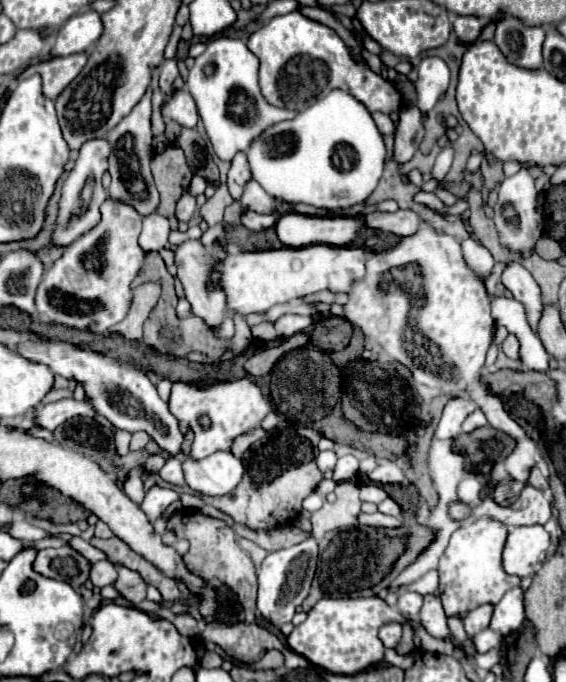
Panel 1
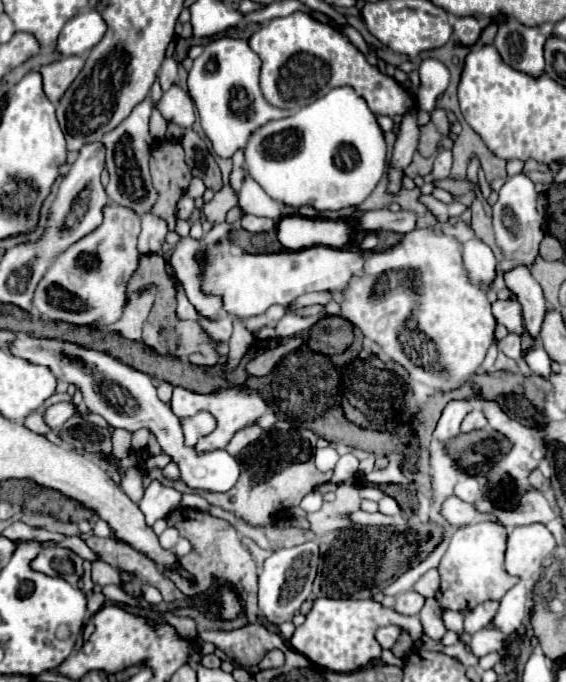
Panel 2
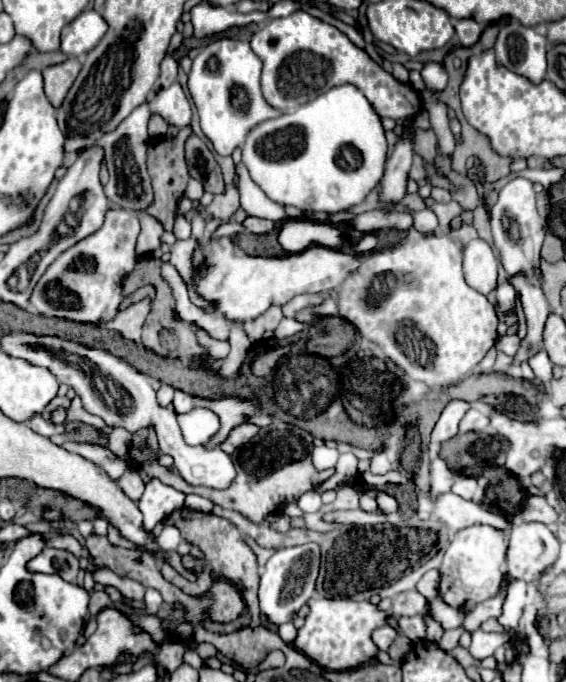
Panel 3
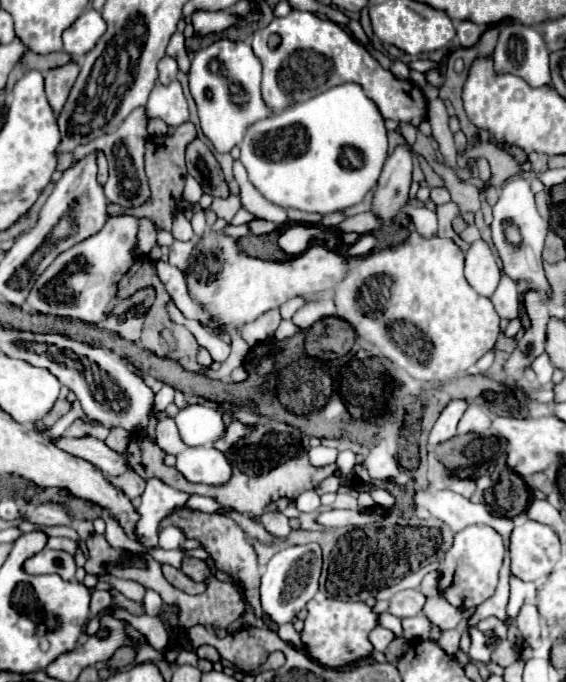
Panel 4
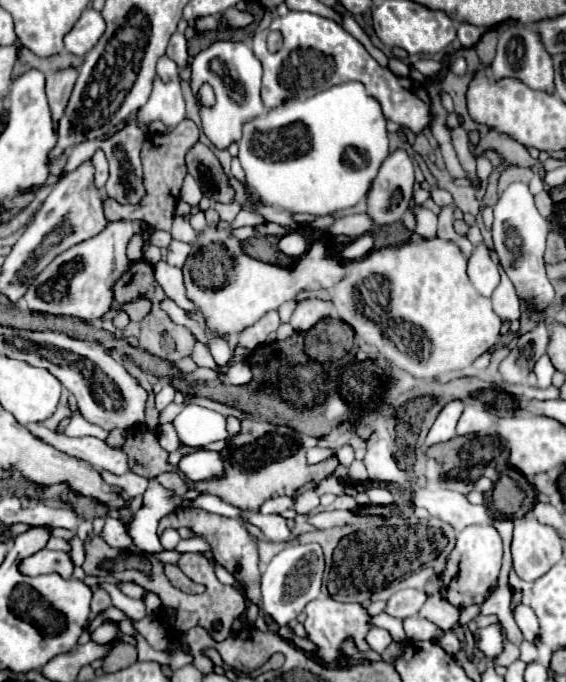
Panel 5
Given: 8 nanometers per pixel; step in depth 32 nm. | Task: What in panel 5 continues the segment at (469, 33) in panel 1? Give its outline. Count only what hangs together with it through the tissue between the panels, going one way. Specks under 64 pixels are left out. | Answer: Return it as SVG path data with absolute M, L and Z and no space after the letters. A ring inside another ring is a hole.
M458 24L458 40L464 48L476 46L480 36L482 36L482 28L472 26L472 24Z

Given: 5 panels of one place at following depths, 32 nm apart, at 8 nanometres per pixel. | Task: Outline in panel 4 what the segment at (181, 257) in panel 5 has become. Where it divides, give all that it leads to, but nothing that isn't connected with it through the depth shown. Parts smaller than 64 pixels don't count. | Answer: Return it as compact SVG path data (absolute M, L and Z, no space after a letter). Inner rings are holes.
M174 240L174 244L170 246L170 256L168 262L172 266L178 266L180 270L184 270L188 266L188 256L192 252L192 242L178 242Z

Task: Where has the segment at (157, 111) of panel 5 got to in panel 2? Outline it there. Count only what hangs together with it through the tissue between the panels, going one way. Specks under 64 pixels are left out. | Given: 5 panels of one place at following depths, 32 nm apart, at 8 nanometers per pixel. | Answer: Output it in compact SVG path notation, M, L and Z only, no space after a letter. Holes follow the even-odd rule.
M172 84L170 90L162 92L156 108L168 122L178 124L180 128L190 128L194 122L194 102L178 84Z

